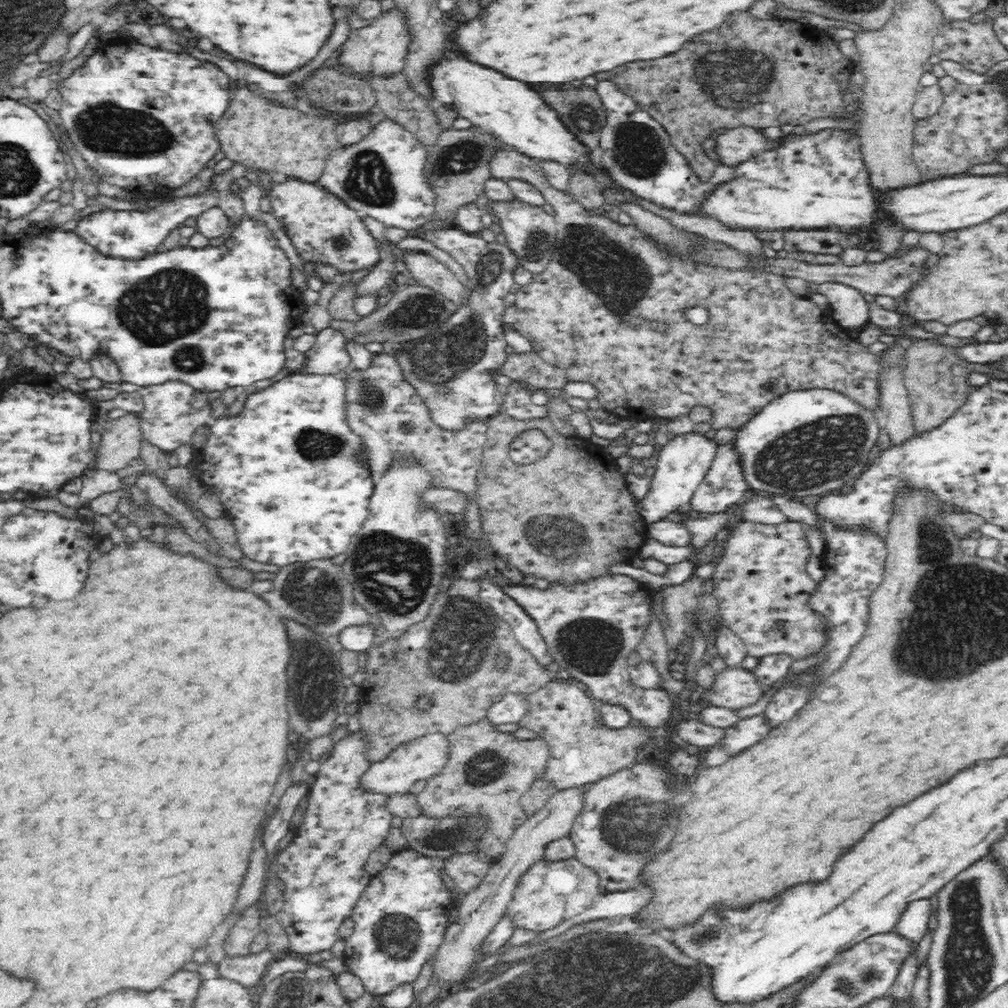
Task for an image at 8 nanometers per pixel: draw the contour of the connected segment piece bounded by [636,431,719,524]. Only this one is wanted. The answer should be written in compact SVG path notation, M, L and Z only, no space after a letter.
M689 432L676 435L664 446L658 447L657 462L655 464L654 478L651 480L649 490L642 500L637 500L636 506L640 516L647 524L666 518L683 504L689 502L696 492L700 482L710 471L710 466L716 458L718 442L704 434Z

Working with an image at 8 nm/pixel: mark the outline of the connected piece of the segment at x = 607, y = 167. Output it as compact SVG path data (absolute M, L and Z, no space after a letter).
M610 80L597 82L594 89L606 113L606 122L599 139L602 168L620 188L676 213L696 215L703 210L711 193L735 178L739 165L728 165L716 151L719 131L708 134L702 144L704 154L714 160L717 166L708 182L703 183L692 167L689 167L686 158L670 142L664 126L646 110L642 110L642 106L630 94L622 92L620 86Z

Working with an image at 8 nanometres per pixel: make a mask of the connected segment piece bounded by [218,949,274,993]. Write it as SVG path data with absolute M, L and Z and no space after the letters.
M267 949L244 957L226 956L218 964L219 976L237 982L254 993L273 958L273 954Z

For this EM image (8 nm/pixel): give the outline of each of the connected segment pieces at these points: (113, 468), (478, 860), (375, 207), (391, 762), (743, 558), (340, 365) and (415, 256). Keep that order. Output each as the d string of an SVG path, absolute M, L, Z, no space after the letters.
M127 413L120 418L109 419L91 466L112 473L126 468L131 460L140 456L143 440L138 413Z
M454 854L444 861L443 871L454 880L456 888L470 894L486 878L490 864L478 854Z
M385 117L382 122L372 128L370 134L358 142L337 147L331 152L330 158L325 162L324 172L318 179L318 184L338 196L348 207L362 216L382 222L386 227L400 228L405 231L417 230L434 220L439 195L435 192L435 186L427 174L424 173L429 152L426 152L426 148L418 142L418 137L410 127Z
M429 733L420 738L405 742L402 746L397 746L396 750L389 754L384 762L374 762L371 769L363 776L364 786L379 794L400 795L408 793L410 786L420 782L420 780L430 780L438 776L444 766L448 764L452 750L452 743L448 735L440 733Z
M736 520L725 533L725 538L724 553L717 557L712 576L716 583L714 596L718 598L720 616L726 626L744 641L748 654L760 659L782 653L796 660L820 652L826 642L826 620L807 607L807 598L815 589L815 581L805 569L811 551L801 523L788 520L782 524L760 524Z
M332 326L313 336L312 348L306 353L308 362L298 373L336 374L346 370L351 362L345 335Z
M420 252L405 254L405 265L419 284L443 294L457 307L470 306L470 291L446 264Z

